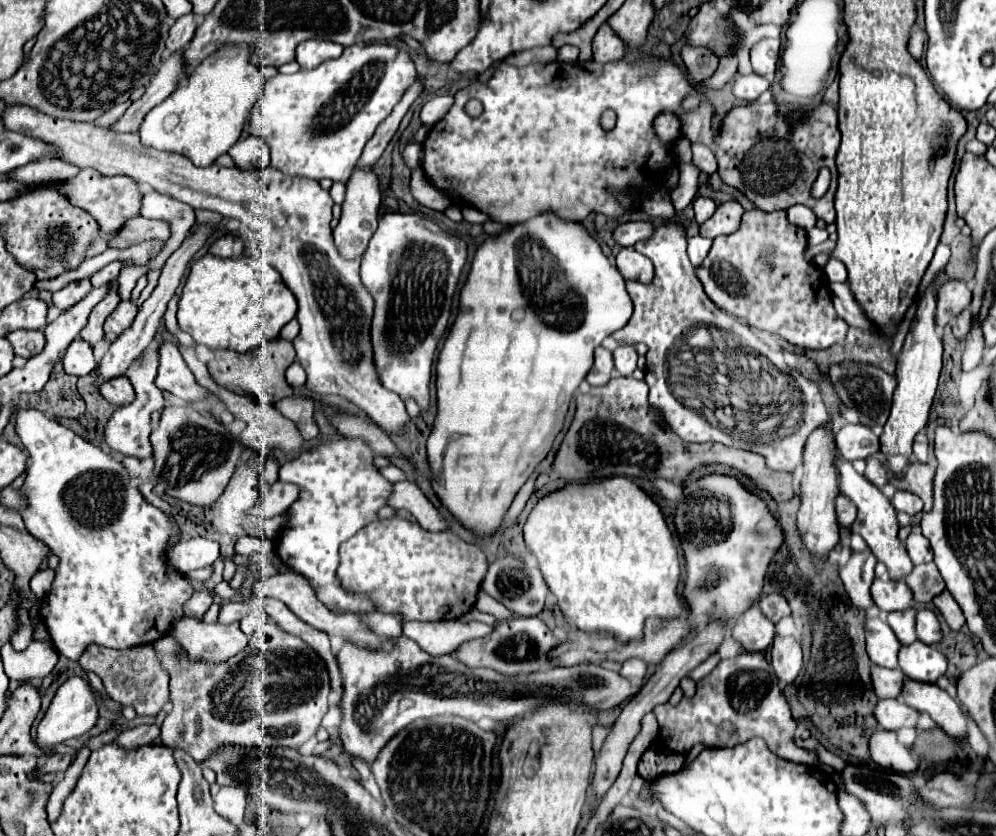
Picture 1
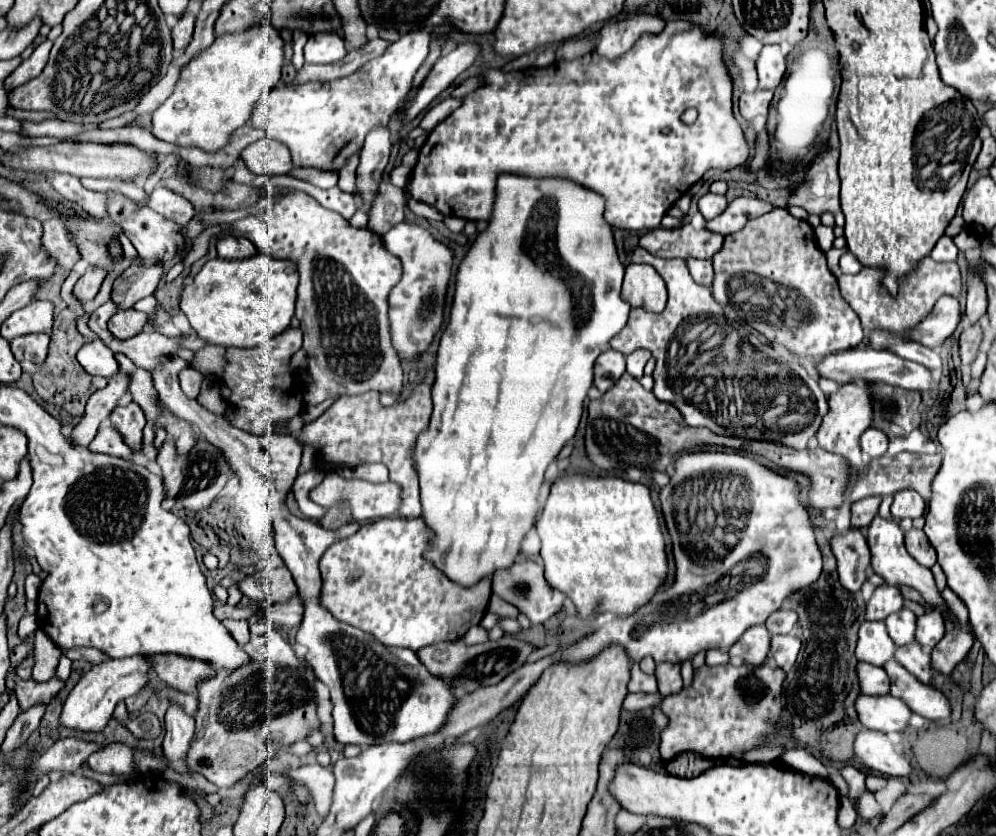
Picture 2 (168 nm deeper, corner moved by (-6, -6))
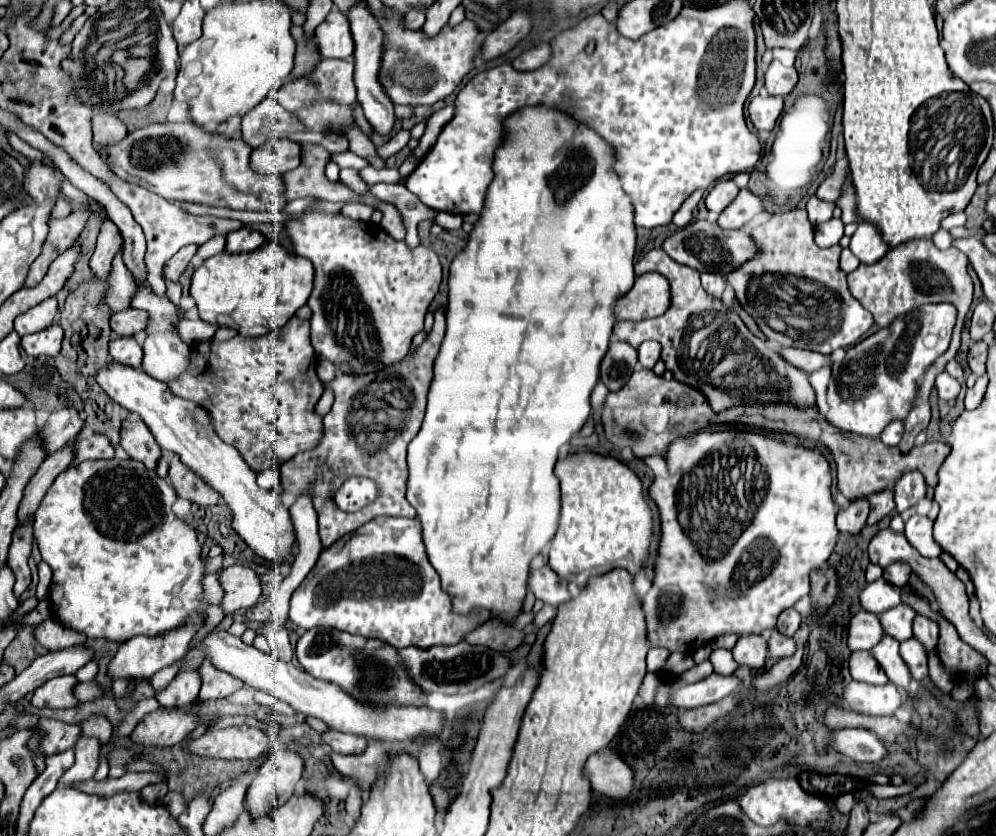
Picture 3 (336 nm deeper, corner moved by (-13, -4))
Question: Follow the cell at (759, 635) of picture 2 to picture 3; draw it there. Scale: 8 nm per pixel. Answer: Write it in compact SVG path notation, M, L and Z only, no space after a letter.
M744 634L732 648L734 660L738 664L750 666L752 670L760 670L768 658L768 640L762 634Z

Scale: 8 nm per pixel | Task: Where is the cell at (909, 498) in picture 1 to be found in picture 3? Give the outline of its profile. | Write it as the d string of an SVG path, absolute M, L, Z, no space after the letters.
M908 472L902 476L896 486L894 486L894 500L896 500L896 510L902 514L910 508L914 508L922 498L926 498L926 484L920 472Z

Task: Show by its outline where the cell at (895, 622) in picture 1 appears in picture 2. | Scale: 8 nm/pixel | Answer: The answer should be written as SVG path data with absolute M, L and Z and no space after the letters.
M907 608L891 614L885 620L887 634L891 634L891 640L895 642L895 646L905 646L915 640L915 620L917 620L915 614Z

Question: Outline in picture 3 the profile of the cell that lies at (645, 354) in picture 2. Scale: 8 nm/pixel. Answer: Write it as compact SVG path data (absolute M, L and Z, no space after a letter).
M642 342L638 346L638 362L644 366L644 368L654 368L654 364L658 362L660 358L660 344L658 342Z

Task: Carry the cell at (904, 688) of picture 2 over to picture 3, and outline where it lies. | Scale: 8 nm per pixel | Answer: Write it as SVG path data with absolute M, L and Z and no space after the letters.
M884 636L882 644L878 644L878 648L872 648L872 654L878 660L878 664L884 668L890 682L896 688L900 688L900 690L914 696L914 692L910 692L910 688L908 688L908 682L912 680L912 676L910 676L910 672L906 668L906 662L898 654L898 642L894 638L890 638L890 636Z

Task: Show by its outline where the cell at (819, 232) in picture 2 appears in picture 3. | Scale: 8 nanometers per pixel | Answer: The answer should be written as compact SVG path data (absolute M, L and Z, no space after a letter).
M832 218L826 224L820 224L816 228L816 244L822 248L838 244L842 236L844 236L844 224L842 224L842 220L836 220L836 218Z

